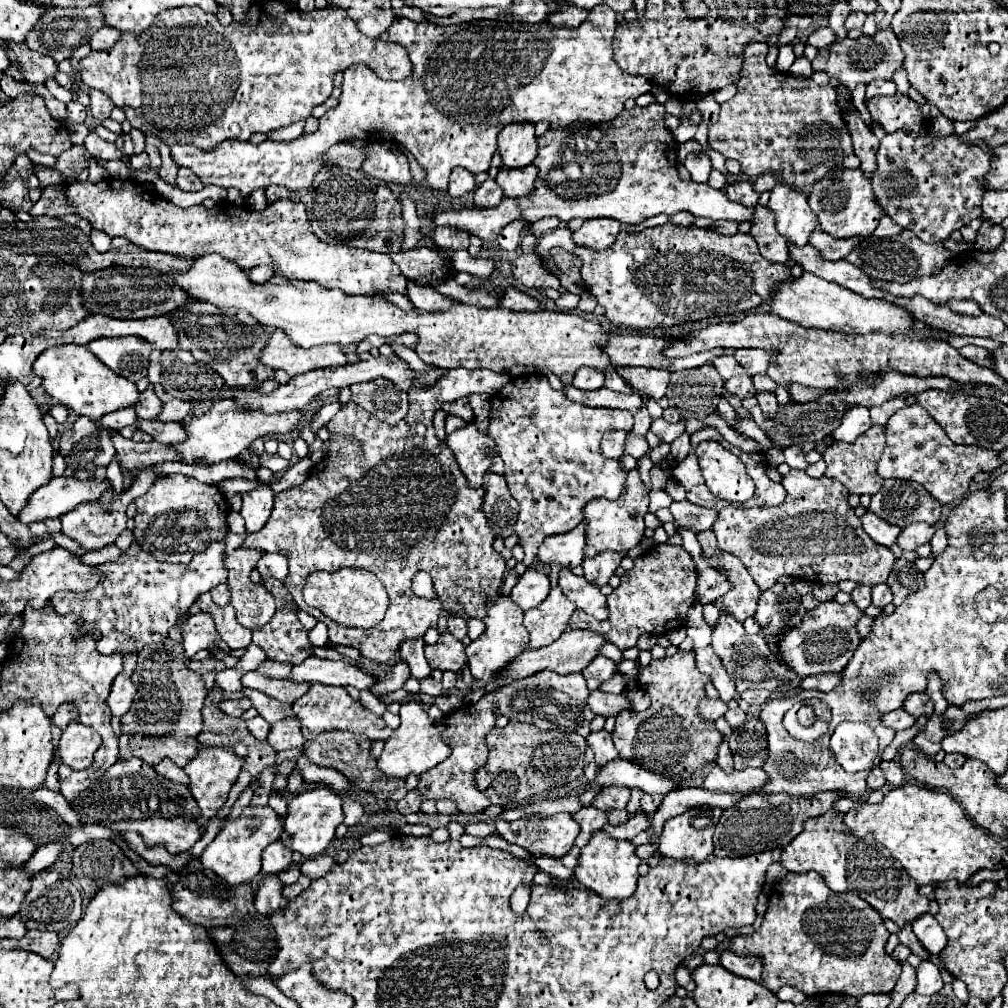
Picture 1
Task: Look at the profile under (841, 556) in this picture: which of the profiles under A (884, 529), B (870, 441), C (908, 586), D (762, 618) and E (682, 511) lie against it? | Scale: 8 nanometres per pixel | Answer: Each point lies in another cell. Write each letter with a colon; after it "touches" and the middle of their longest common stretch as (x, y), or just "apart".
A: touches (870, 536)
B: touches (839, 481)
C: touches (890, 571)
D: touches (770, 587)
E: touches (714, 521)

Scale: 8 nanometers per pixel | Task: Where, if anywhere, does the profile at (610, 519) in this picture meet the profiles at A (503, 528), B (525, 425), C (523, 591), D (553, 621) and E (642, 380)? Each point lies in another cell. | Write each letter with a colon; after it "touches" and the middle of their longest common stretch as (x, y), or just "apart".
A: apart
B: touches (595, 498)
C: apart
D: apart
E: apart

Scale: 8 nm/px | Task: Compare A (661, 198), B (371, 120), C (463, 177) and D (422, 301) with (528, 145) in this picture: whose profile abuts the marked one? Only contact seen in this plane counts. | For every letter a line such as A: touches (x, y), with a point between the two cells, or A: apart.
A: touches (537, 149)
B: touches (509, 124)
C: apart
D: apart

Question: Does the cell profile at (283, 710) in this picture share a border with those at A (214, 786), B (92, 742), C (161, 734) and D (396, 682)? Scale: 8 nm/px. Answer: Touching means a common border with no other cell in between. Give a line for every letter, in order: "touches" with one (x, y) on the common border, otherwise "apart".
A: apart
B: apart
C: apart
D: apart

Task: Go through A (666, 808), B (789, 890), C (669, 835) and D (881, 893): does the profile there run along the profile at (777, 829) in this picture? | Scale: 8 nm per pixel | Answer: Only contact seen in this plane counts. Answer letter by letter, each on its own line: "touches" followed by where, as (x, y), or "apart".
A: touches (736, 804)
B: apart
C: touches (713, 832)
D: touches (803, 827)

